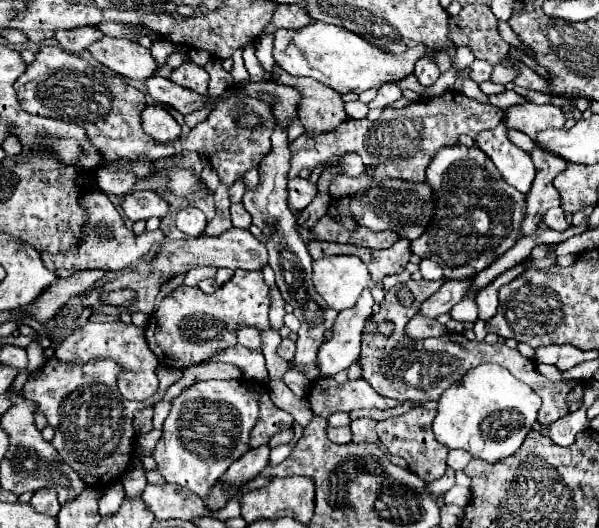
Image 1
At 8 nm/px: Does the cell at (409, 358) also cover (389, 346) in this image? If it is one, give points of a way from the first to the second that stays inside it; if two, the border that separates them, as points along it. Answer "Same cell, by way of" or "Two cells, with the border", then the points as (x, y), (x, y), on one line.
Same cell, by way of (393, 355)

